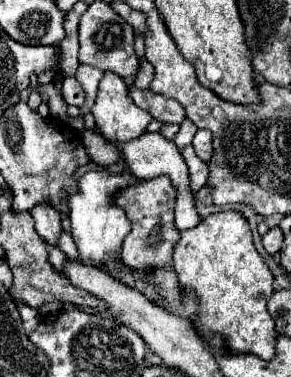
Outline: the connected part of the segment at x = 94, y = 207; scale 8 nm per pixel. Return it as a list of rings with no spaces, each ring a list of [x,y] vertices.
[[[90,170],[82,176],[80,184],[78,184],[78,194],[70,198],[70,222],[72,222],[72,238],[78,246],[78,252],[84,260],[94,260],[96,264],[100,264],[102,268],[106,268],[106,256],[114,256],[116,258],[116,264],[120,266],[120,270],[124,272],[124,282],[132,288],[136,288],[138,292],[142,292],[148,300],[154,300],[156,294],[158,294],[158,288],[152,286],[152,284],[144,284],[144,282],[138,282],[132,272],[138,272],[138,270],[132,270],[128,266],[124,266],[120,260],[118,260],[118,250],[122,246],[122,240],[126,238],[128,230],[130,230],[130,222],[126,218],[126,214],[116,208],[112,204],[112,196],[128,186],[136,182],[134,176],[122,172],[122,174],[106,174],[106,172],[98,172],[98,170]]]

